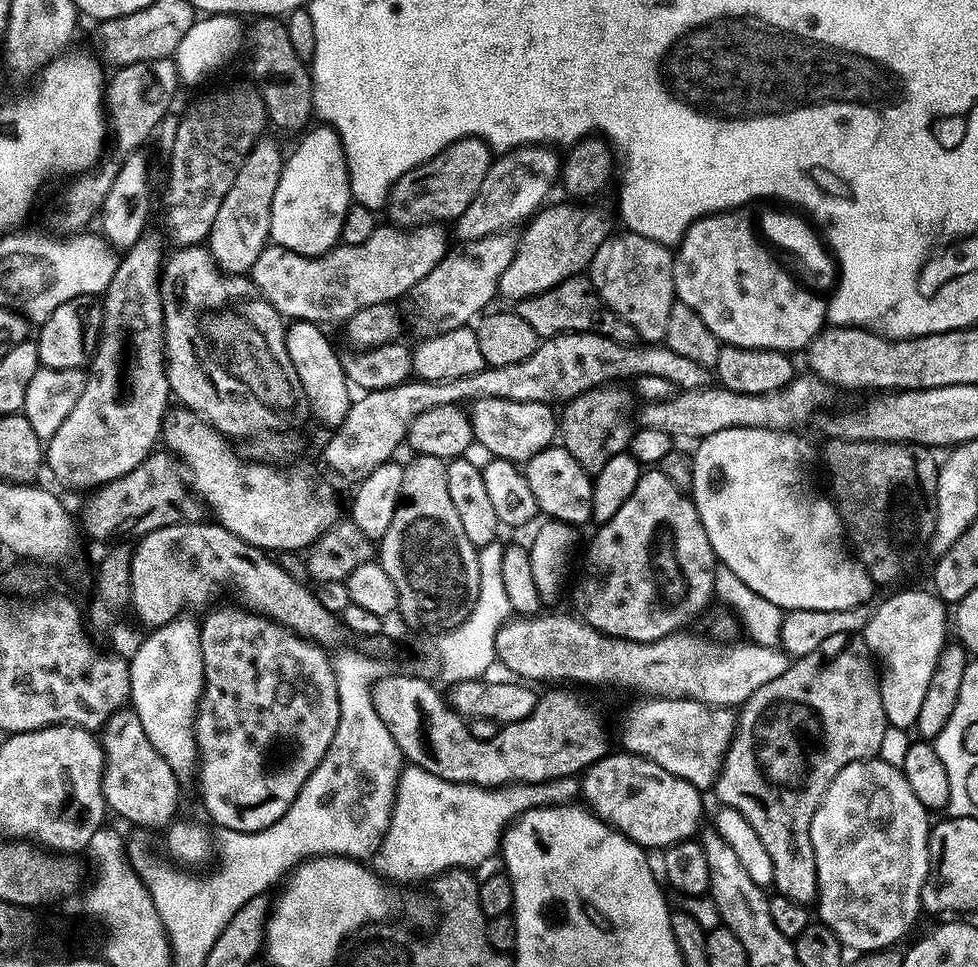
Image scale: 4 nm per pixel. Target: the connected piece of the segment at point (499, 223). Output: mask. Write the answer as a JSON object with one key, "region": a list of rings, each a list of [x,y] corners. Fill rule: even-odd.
{"region":[[[527,144],[512,152],[497,155],[486,178],[482,178],[482,186],[474,202],[470,202],[470,206],[466,206],[464,213],[454,222],[457,241],[477,240],[495,232],[506,232],[515,229],[515,224],[523,225],[535,216],[545,207],[549,199],[547,196],[560,180],[562,156],[556,152],[559,151],[552,146]]]}

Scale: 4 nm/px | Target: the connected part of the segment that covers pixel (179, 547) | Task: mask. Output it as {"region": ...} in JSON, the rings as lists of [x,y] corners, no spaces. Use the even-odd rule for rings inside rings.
{"region":[[[201,522],[198,524],[175,524],[174,526],[162,526],[158,530],[153,532],[147,532],[146,535],[139,537],[135,541],[134,547],[132,549],[133,562],[130,566],[130,590],[132,591],[132,597],[130,601],[130,608],[133,612],[136,611],[136,616],[145,624],[145,629],[151,630],[154,628],[160,628],[163,624],[168,624],[172,620],[175,620],[177,616],[181,615],[185,610],[192,610],[188,608],[200,608],[203,606],[207,600],[212,600],[216,595],[219,594],[223,588],[232,587],[232,592],[237,596],[239,603],[243,607],[260,613],[262,616],[267,616],[269,620],[278,622],[282,627],[290,629],[292,632],[296,632],[299,636],[303,636],[312,641],[314,644],[321,646],[329,646],[336,640],[336,624],[338,628],[338,616],[337,613],[326,610],[326,606],[322,606],[322,602],[318,602],[318,598],[314,595],[313,589],[311,587],[307,588],[304,584],[299,584],[286,569],[280,564],[275,564],[273,557],[269,555],[265,549],[255,548],[253,544],[248,544],[244,540],[239,540],[233,532],[226,530],[218,522]]]}

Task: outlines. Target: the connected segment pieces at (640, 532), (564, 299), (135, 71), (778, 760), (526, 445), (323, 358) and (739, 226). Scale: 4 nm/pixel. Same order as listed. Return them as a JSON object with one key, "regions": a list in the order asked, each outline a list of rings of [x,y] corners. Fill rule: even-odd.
{"regions":[[[[659,470],[641,471],[638,478],[638,486],[634,486],[634,494],[622,502],[618,514],[610,518],[610,522],[599,525],[595,529],[596,537],[588,544],[588,553],[584,556],[584,569],[580,572],[580,581],[576,584],[576,589],[572,592],[572,604],[575,615],[583,620],[585,624],[596,628],[602,634],[607,636],[616,636],[620,640],[633,640],[639,644],[653,644],[656,640],[661,640],[672,635],[673,632],[679,632],[689,627],[688,623],[714,600],[714,574],[717,563],[716,555],[712,552],[710,538],[706,538],[706,530],[702,526],[702,518],[698,518],[698,510],[692,502],[691,495],[678,490],[678,486],[670,483],[670,478],[662,474]]],[[[584,274],[566,278],[558,282],[558,286],[542,294],[534,294],[530,298],[519,301],[514,310],[541,338],[560,336],[564,332],[591,332],[597,327],[596,315],[601,312],[600,325],[598,325],[600,335],[610,336],[619,344],[634,344],[638,340],[634,326],[630,326],[630,322],[615,316],[613,312],[602,311],[602,301],[596,294],[596,288],[592,285],[591,279]]],[[[158,59],[150,62],[134,62],[125,68],[116,68],[106,84],[106,116],[110,121],[110,132],[116,136],[116,144],[121,153],[137,151],[148,140],[152,124],[160,124],[168,112],[164,100],[177,99],[178,92],[172,89],[172,69],[176,67],[173,59]],[[148,100],[160,100],[156,108],[147,108]]],[[[852,638],[848,642],[849,644],[841,652],[834,653],[825,664],[819,664],[815,655],[793,659],[788,665],[786,674],[774,678],[774,682],[766,682],[766,686],[758,686],[758,690],[754,690],[754,694],[750,694],[748,701],[739,705],[736,733],[732,736],[728,753],[724,755],[724,765],[720,768],[714,785],[714,793],[716,792],[717,798],[720,799],[719,803],[725,808],[738,810],[738,814],[742,814],[742,818],[746,818],[746,822],[750,822],[750,826],[754,826],[754,834],[758,834],[758,838],[762,838],[762,846],[766,846],[766,854],[770,854],[770,862],[774,862],[774,878],[771,887],[776,888],[775,891],[779,895],[805,906],[815,905],[818,899],[818,870],[814,862],[814,846],[810,842],[810,822],[814,810],[818,810],[818,806],[822,802],[830,782],[834,782],[838,770],[842,770],[850,762],[873,759],[879,753],[876,751],[884,744],[884,735],[890,732],[886,710],[882,710],[877,661],[869,652],[868,644],[863,638]]],[[[482,398],[470,404],[472,439],[481,444],[489,457],[527,462],[542,450],[553,447],[558,436],[558,416],[542,402],[510,402],[502,398]]],[[[308,320],[291,321],[286,328],[286,354],[290,354],[294,374],[298,374],[298,382],[302,382],[311,419],[334,430],[346,418],[354,396],[344,373],[341,353],[336,353],[335,346],[324,332],[327,331],[321,325],[311,324]]],[[[733,210],[730,212],[715,212],[709,216],[698,218],[688,227],[686,234],[680,239],[678,247],[675,249],[672,258],[672,269],[674,270],[674,286],[676,287],[677,301],[686,306],[690,306],[690,310],[694,310],[694,314],[698,314],[702,318],[702,322],[706,322],[706,326],[712,333],[719,338],[721,345],[727,346],[733,344],[739,348],[757,348],[758,350],[776,350],[778,352],[786,352],[789,354],[803,353],[817,334],[826,327],[826,317],[828,314],[828,305],[823,295],[817,294],[811,287],[799,284],[770,253],[764,249],[765,241],[758,235],[757,225],[754,220],[747,216],[747,211]]]]}

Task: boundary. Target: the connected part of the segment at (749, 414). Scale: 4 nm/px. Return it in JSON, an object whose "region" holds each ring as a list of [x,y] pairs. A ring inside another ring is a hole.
{"region":[[[808,374],[802,376],[793,379],[792,383],[782,390],[761,396],[738,394],[719,386],[680,390],[669,400],[645,403],[641,412],[639,409],[638,420],[645,428],[663,430],[677,441],[692,440],[691,442],[702,441],[710,434],[727,428],[796,430],[801,427],[799,424],[804,424],[811,418],[812,412],[827,402],[828,392],[830,392],[829,385],[824,381]]]}

